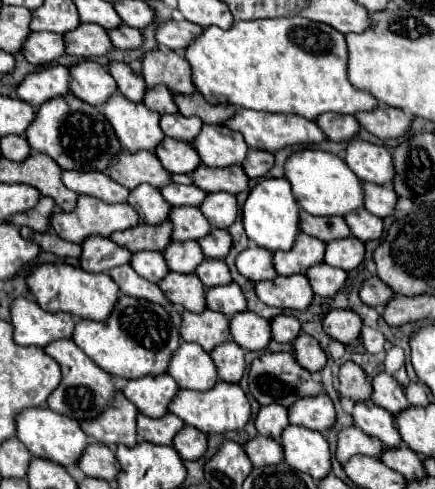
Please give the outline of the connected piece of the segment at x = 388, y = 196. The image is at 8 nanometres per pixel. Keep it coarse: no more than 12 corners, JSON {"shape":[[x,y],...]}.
{"shape":[[364,184],[364,208],[378,218],[396,210],[394,188]]}

